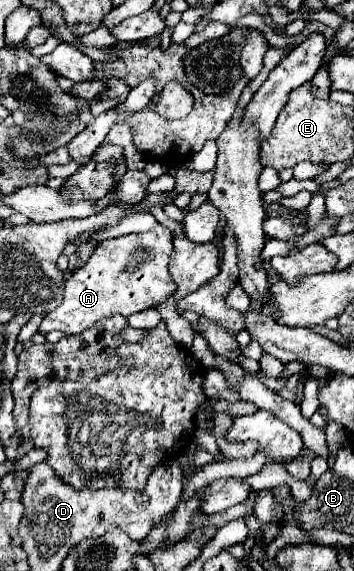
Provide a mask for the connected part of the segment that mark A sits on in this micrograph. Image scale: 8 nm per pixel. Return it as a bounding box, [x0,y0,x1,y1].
[39,225,175,335]

